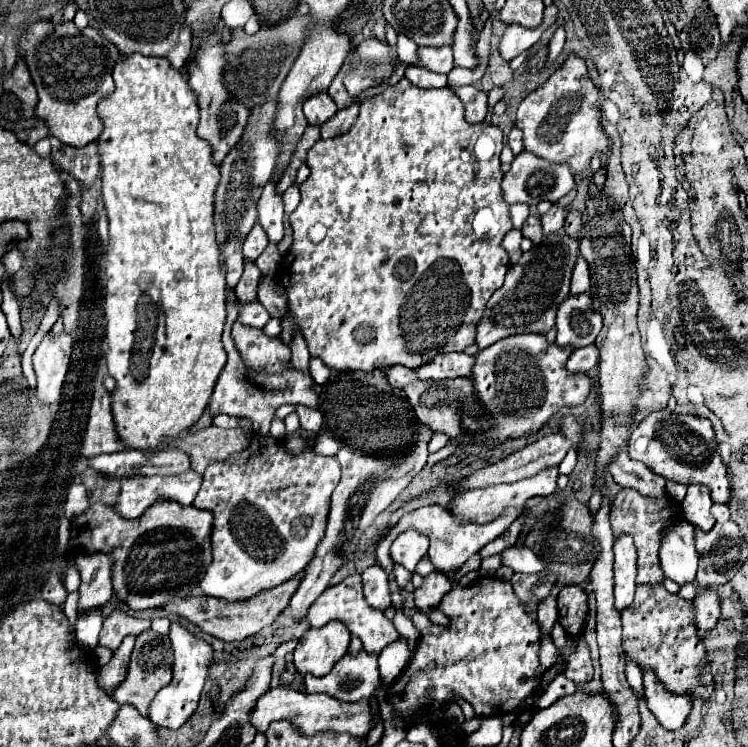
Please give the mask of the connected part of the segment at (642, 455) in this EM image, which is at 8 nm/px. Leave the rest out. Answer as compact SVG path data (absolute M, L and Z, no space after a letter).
M668 411L650 413L634 431L628 443L628 455L634 461L646 463L654 473L684 485L708 485L712 499L718 503L730 503L732 479L728 467L718 455L718 441L714 437L712 423L702 417L676 415Z

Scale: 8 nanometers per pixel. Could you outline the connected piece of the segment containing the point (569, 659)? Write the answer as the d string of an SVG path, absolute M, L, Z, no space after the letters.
M562 651L566 661L564 675L574 683L588 683L592 679L592 661L588 651Z

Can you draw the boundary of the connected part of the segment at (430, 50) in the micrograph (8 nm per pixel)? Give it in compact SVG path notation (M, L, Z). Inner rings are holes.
M444 45L444 47L420 47L420 61L422 61L422 67L426 67L434 73L450 73L454 69L452 49L448 45Z

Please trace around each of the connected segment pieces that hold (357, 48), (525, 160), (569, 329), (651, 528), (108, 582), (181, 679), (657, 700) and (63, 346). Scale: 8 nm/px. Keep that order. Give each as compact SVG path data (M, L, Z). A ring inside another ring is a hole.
M368 37L358 45L352 45L350 53L352 51L356 53L356 57L352 59L352 65L356 67L344 77L344 87L350 95L356 97L364 89L376 87L392 77L398 55L386 41Z
M520 153L512 161L512 169L502 179L502 191L504 191L504 199L508 205L512 205L512 203L536 205L542 199L558 201L570 189L574 189L574 177L572 177L570 167L566 163L550 163L534 153ZM542 175L548 175L548 177L542 177Z
M588 293L570 295L558 309L556 317L558 345L572 345L574 349L592 345L602 329L602 315L594 311L592 297Z
M626 487L614 497L612 507L610 507L610 525L612 525L614 537L620 537L624 533L634 537L634 543L638 547L638 577L636 577L638 585L662 585L664 583L666 577L664 577L664 571L660 569L660 557L658 557L662 533L682 519L684 515L682 515L680 505L668 495L656 499L656 497L640 495L636 489Z
M104 553L76 557L76 567L82 575L78 589L78 617L86 611L102 607L112 597L112 559Z
M172 623L170 629L170 641L174 651L174 663L172 663L172 681L162 687L156 697L152 699L148 707L148 719L154 723L154 727L166 727L166 729L178 729L182 727L188 717L196 711L200 691L206 683L208 669L212 663L212 647L204 643L202 639L196 639L192 633L188 633L184 627Z
M644 673L644 689L646 705L664 729L676 731L686 723L692 709L690 697L676 697L674 693L664 693L664 689L660 689L660 681L656 681L652 673Z
M50 333L42 339L40 347L34 353L34 371L38 377L36 397L44 405L60 403L64 377L70 367L74 339L66 333L60 337L50 337Z

